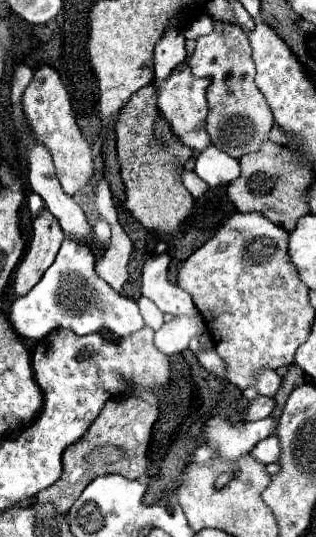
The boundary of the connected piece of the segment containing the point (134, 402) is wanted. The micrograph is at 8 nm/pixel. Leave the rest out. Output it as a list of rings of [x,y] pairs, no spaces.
[[[136,396],[112,398],[106,402],[98,418],[92,422],[92,428],[84,434],[82,440],[72,444],[68,452],[64,452],[64,472],[52,488],[46,488],[36,496],[34,502],[52,502],[58,512],[66,514],[80,492],[102,474],[120,474],[130,480],[138,480],[146,474],[146,454],[150,444],[152,426],[158,418],[158,406],[150,404]]]

